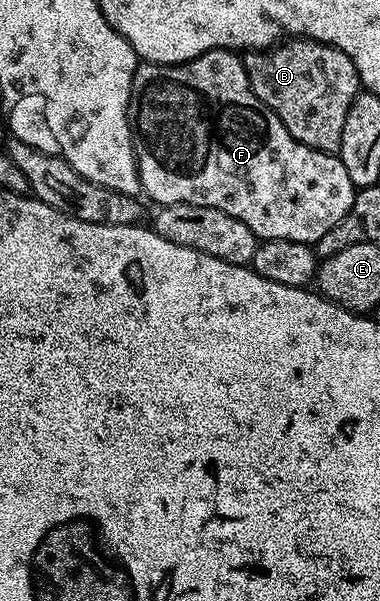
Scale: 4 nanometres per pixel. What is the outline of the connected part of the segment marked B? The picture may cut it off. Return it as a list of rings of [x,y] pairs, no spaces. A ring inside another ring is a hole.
[[[284,39],[267,51],[245,52],[242,60],[254,95],[282,119],[282,127],[298,143],[323,153],[339,154],[350,103],[362,89],[350,55],[321,41]]]

